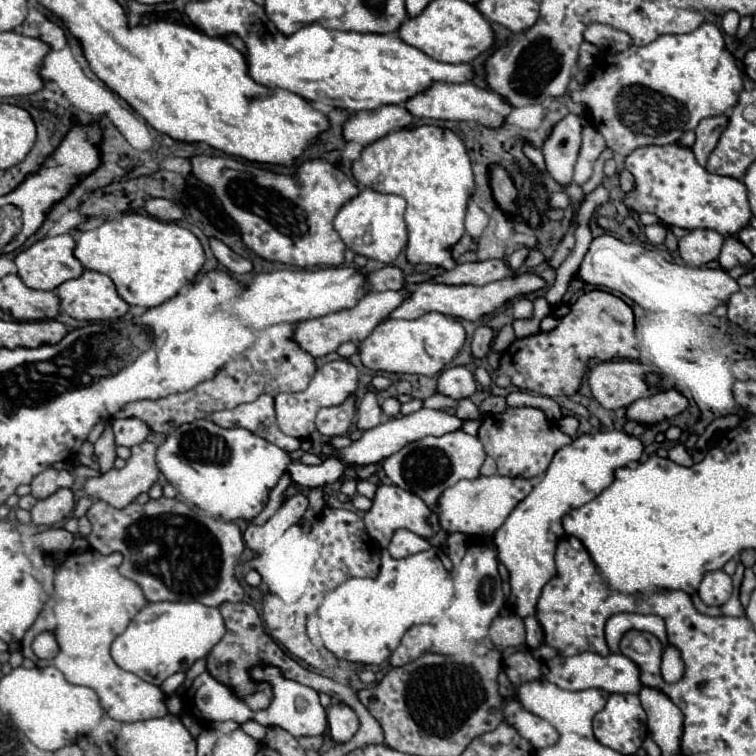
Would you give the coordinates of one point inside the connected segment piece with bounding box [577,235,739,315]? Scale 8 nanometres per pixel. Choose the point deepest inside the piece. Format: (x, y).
(643, 275)

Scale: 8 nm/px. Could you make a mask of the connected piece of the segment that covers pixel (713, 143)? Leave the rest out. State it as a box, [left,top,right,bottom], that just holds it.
[691,115,729,165]

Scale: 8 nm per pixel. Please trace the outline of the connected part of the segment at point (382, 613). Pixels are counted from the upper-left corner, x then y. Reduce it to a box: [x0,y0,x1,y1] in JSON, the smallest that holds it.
[317,547,453,665]

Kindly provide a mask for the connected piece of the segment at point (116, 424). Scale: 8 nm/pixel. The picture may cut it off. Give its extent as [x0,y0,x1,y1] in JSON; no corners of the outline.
[111,417,151,447]

